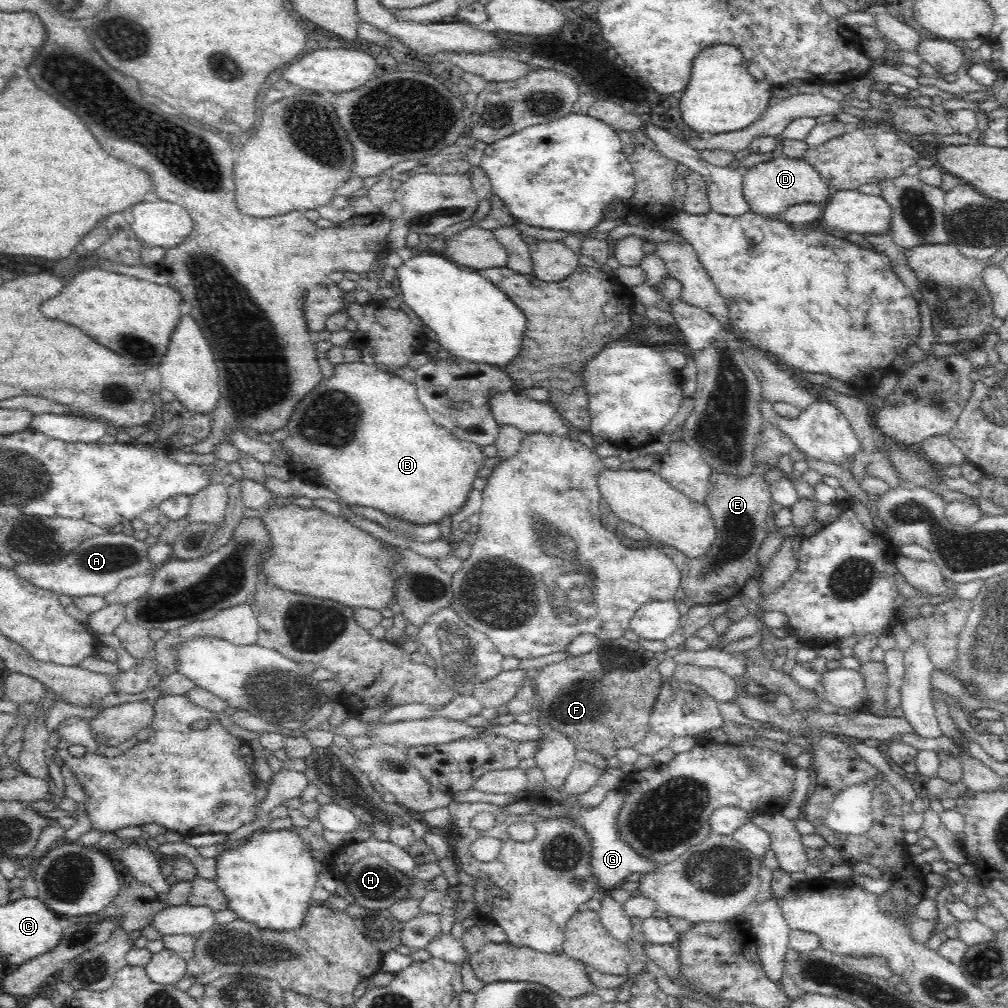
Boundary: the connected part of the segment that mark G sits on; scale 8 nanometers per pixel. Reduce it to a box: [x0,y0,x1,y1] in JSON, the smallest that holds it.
[540,783,658,898]

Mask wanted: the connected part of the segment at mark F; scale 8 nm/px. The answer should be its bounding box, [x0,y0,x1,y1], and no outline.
[535,637,664,759]

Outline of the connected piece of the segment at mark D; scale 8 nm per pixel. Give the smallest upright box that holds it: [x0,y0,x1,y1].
[742,156,832,217]

